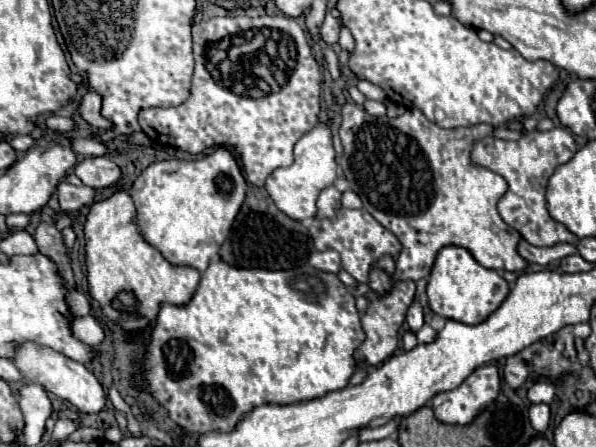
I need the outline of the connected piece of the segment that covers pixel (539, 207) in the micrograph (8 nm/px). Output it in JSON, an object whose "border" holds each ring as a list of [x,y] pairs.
{"border":[[[553,128],[549,132],[541,132],[541,130],[525,132],[515,142],[487,136],[485,140],[479,140],[473,148],[473,162],[489,168],[495,174],[501,174],[509,184],[507,192],[497,204],[501,218],[511,228],[515,228],[525,240],[529,240],[533,246],[555,246],[561,242],[567,242],[573,246],[579,244],[579,238],[573,236],[563,224],[557,224],[545,208],[545,184],[549,176],[555,172],[557,166],[571,160],[575,152],[577,152],[577,146],[567,128]]]}

